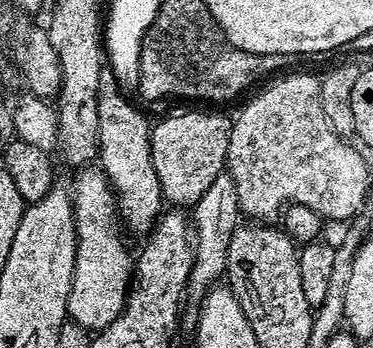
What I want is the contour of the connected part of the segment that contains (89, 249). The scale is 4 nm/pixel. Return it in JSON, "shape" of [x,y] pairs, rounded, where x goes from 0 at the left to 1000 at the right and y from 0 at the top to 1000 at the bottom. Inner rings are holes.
{"shape":[[[223,480],[209,489],[212,497],[201,509],[201,523],[188,523],[185,540],[196,557],[196,586],[201,595],[201,672],[212,695],[206,698],[206,733],[201,736],[201,776],[196,779],[196,813],[185,836],[185,859],[180,862],[180,905],[188,920],[206,925],[217,940],[228,940],[236,951],[263,951],[292,940],[292,928],[303,928],[303,917],[314,917],[330,902],[330,882],[340,871],[346,851],[346,810],[357,796],[357,739],[340,730],[340,716],[330,707],[330,693],[319,684],[319,670],[308,661],[308,635],[314,647],[314,578],[303,563],[295,520],[287,514],[287,500],[265,480]]]}

